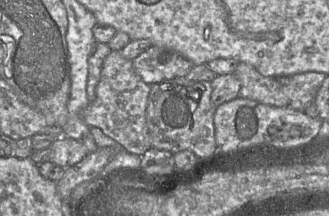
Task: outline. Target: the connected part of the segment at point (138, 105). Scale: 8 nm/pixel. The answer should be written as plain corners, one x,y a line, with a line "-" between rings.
112,50
104,59
95,98
83,112
83,120
89,127
98,127
130,153
142,156
151,148
146,120
150,85
134,71
133,60
124,58

